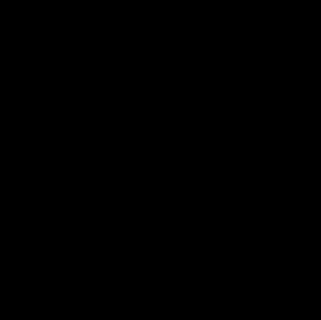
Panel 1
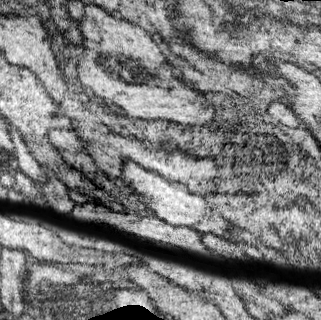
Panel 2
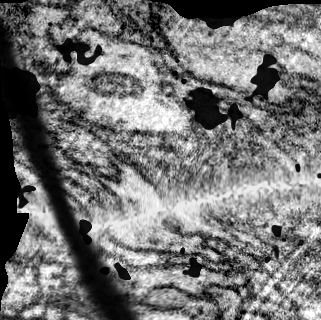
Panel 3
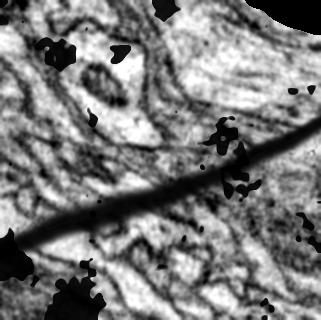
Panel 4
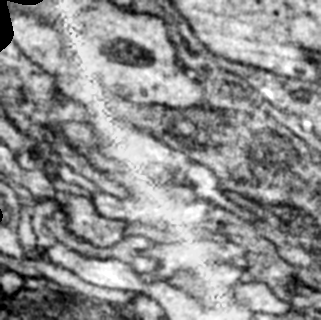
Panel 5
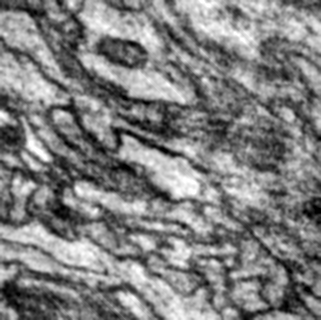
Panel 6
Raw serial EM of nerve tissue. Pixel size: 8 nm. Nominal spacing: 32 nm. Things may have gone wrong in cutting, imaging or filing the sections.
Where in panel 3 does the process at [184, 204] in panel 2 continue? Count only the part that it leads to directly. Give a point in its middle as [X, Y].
[132, 191]

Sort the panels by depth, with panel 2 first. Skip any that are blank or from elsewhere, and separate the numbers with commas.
2, 6, 3, 5, 4

